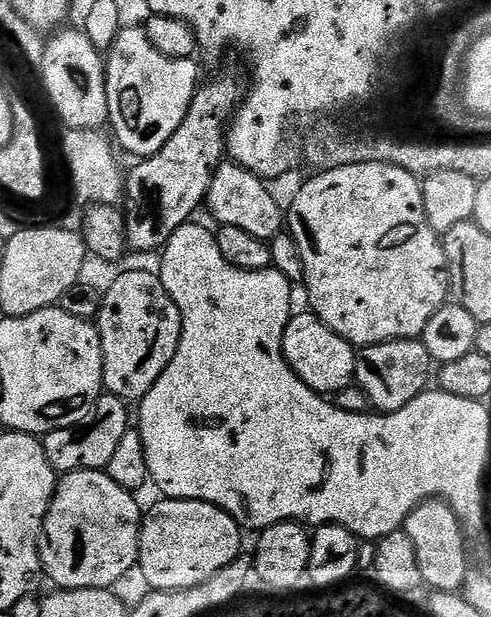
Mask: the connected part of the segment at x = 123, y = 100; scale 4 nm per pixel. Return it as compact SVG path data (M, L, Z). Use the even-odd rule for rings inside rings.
M127 24L120 29L110 50L106 51L105 65L107 67L107 99L110 108L108 121L125 151L142 160L155 155L165 146L175 130L181 126L195 91L200 85L201 78L199 78L197 63L195 58L170 58L157 52L157 48L153 48L153 44L149 44L147 31L142 25L130 26Z

